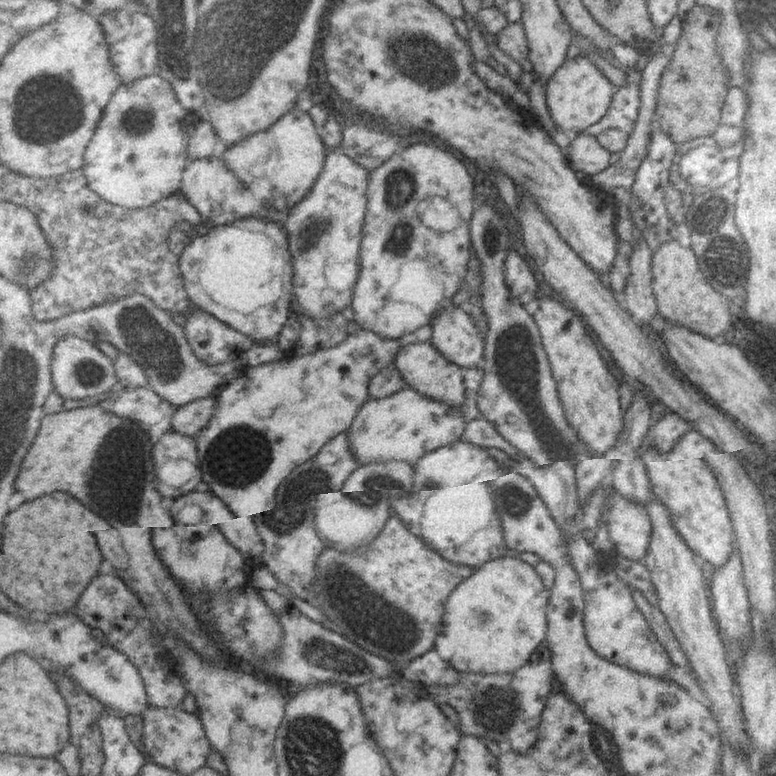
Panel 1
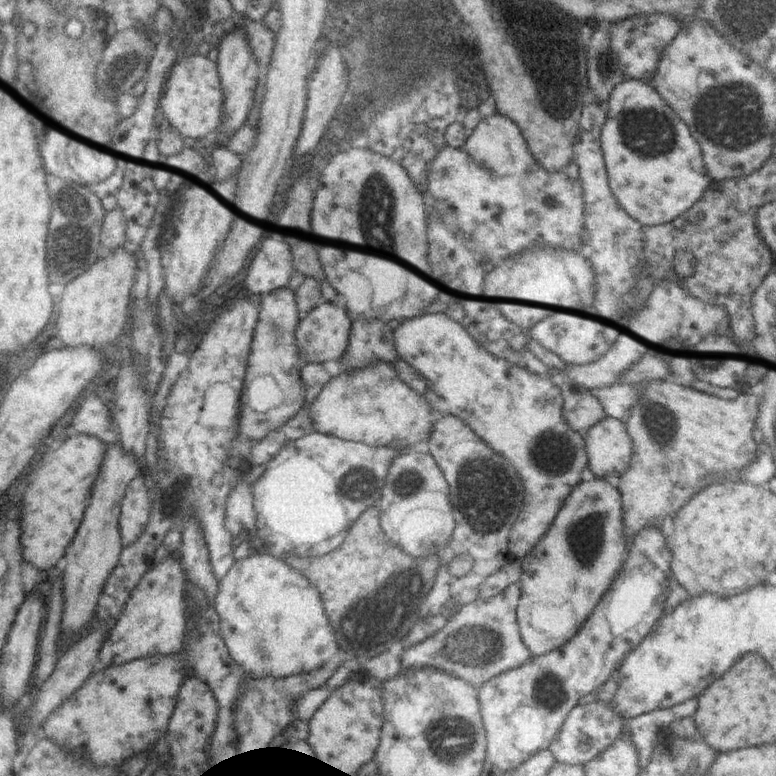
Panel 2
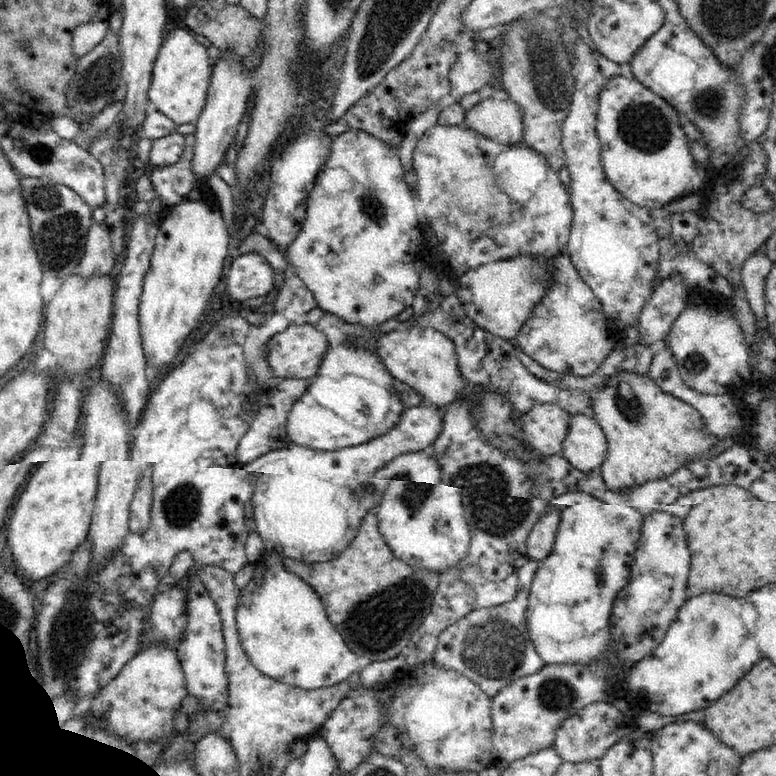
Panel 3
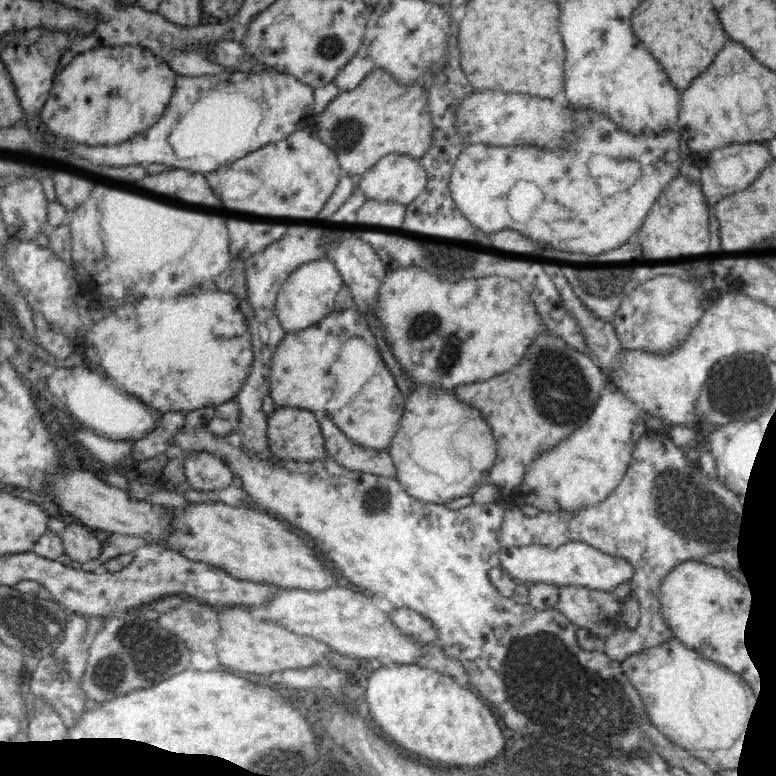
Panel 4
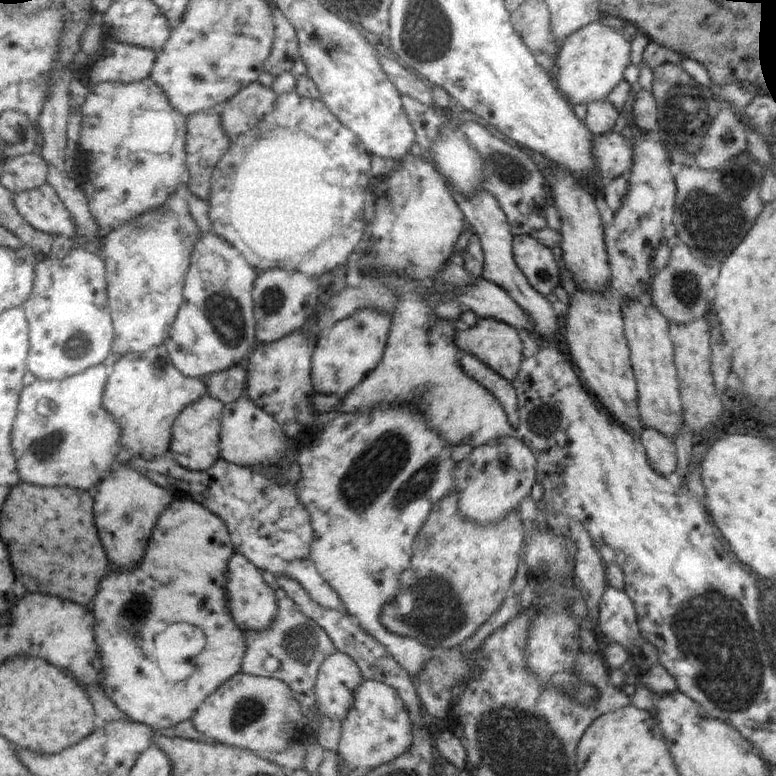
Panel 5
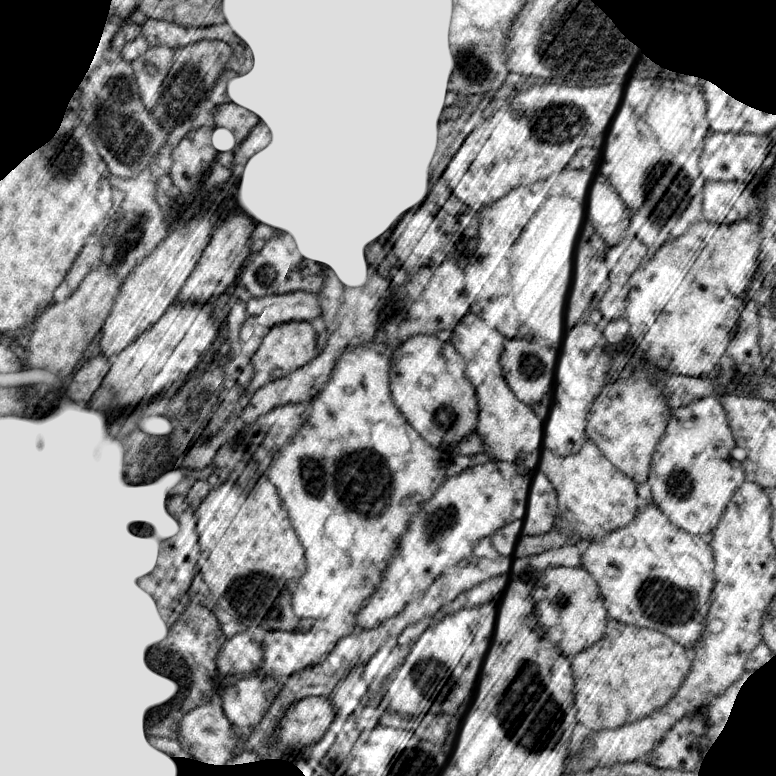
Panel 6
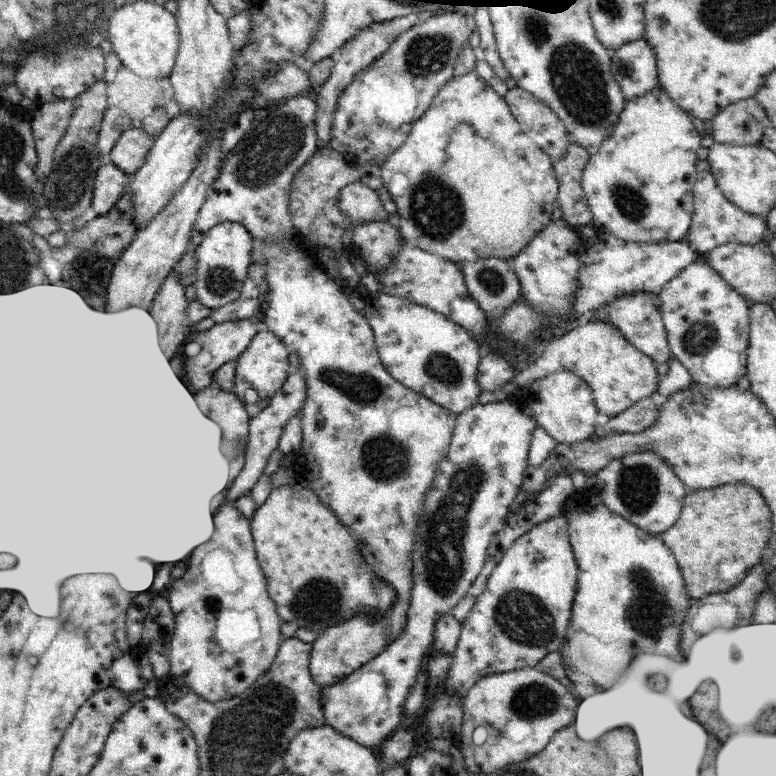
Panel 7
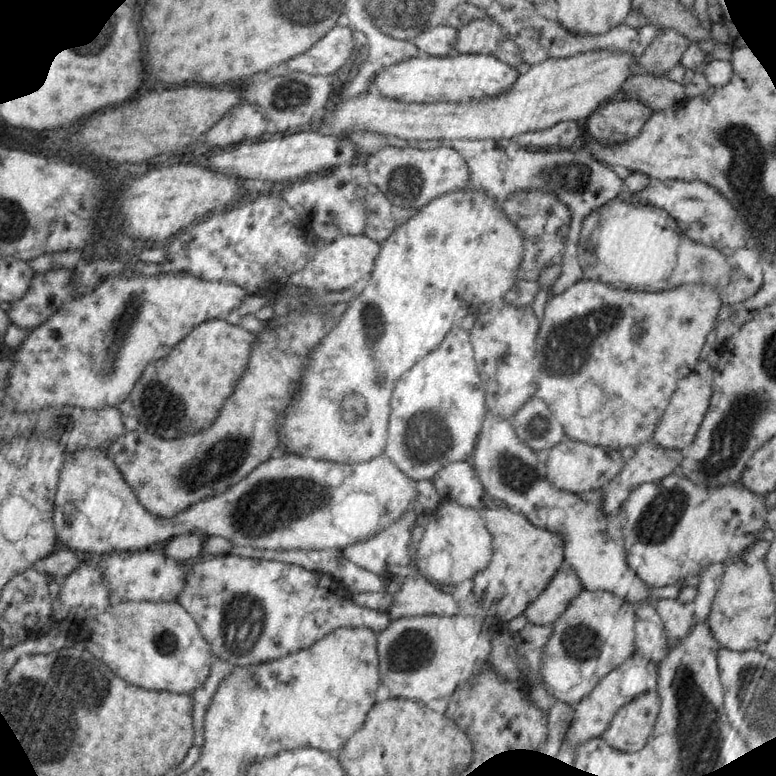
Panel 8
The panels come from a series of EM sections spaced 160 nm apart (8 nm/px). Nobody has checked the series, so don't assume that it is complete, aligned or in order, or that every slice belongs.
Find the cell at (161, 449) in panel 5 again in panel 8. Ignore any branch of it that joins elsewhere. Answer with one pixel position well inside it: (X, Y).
(525, 558)

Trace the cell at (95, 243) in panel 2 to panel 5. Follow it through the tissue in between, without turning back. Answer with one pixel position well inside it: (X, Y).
(712, 215)

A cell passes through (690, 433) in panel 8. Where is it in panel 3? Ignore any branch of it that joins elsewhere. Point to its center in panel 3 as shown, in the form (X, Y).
(497, 119)

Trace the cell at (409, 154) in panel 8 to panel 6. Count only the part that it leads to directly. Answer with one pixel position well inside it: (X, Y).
(284, 255)

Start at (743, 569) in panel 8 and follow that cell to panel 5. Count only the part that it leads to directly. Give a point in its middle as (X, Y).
(20, 174)

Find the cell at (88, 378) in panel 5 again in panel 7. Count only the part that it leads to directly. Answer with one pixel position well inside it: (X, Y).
(709, 437)

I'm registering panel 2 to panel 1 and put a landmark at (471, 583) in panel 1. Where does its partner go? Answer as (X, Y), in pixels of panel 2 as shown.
(295, 575)

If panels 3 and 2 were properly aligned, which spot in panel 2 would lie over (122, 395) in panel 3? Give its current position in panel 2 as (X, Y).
(136, 390)

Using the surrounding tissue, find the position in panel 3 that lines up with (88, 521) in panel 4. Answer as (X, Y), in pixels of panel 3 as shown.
(184, 155)

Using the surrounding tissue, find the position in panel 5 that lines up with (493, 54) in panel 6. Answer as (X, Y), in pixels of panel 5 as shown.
(415, 19)

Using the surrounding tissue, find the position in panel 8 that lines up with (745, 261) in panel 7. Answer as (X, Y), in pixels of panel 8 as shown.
(663, 649)

